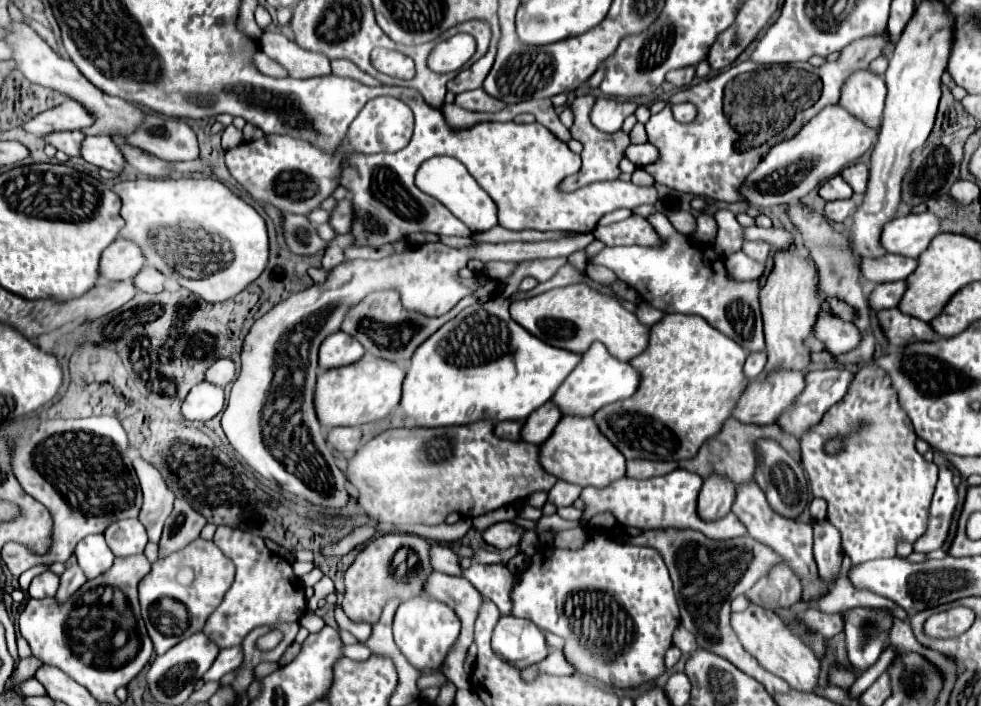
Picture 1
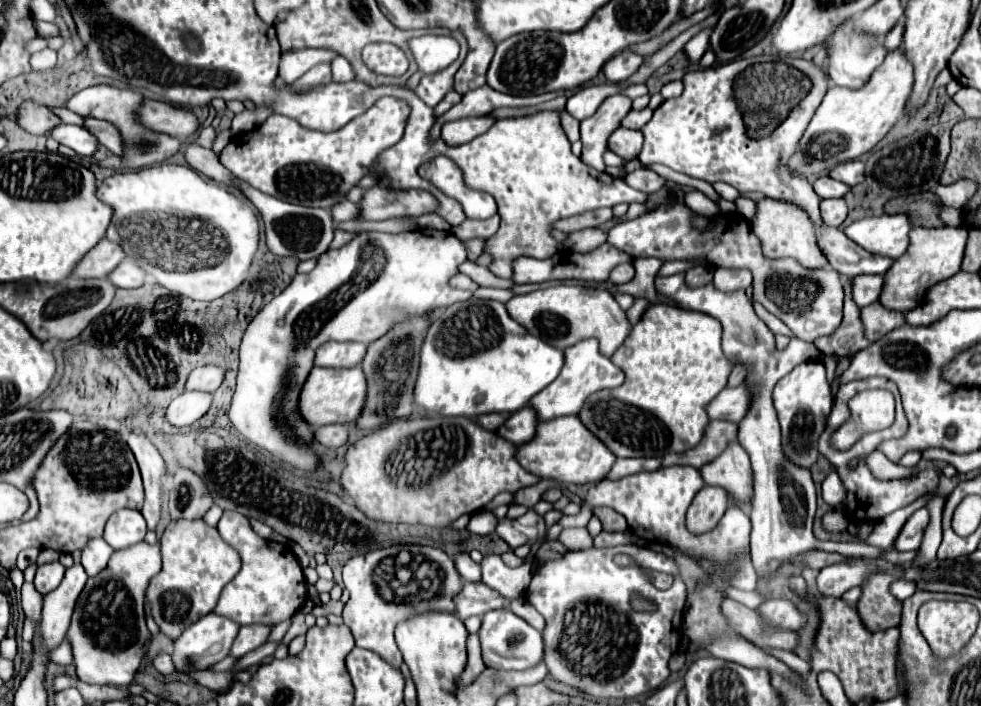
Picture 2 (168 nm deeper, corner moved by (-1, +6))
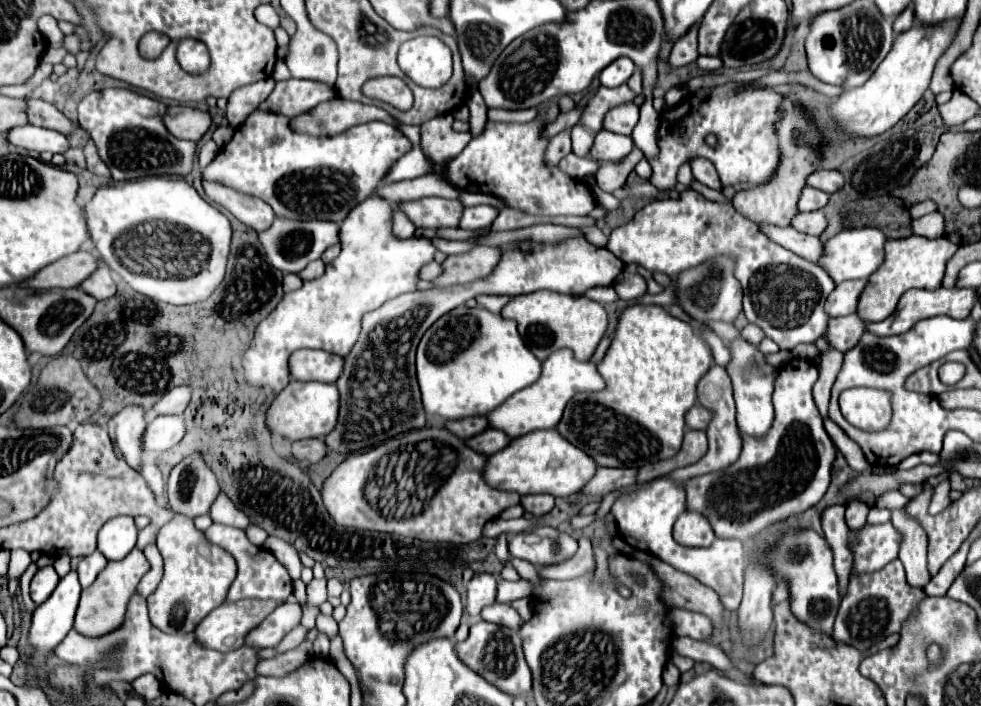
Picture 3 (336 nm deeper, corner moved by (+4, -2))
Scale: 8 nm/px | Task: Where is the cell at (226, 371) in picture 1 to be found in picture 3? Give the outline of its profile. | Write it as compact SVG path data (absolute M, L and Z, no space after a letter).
M180 385L170 389L152 409L156 415L172 415L172 413L184 413L192 399L192 387L190 385Z

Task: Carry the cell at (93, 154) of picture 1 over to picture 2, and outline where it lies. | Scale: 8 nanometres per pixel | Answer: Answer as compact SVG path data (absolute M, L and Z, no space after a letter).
M61 123L61 125L53 127L47 135L53 137L57 143L71 147L79 155L93 155L93 151L97 149L97 139L79 125Z

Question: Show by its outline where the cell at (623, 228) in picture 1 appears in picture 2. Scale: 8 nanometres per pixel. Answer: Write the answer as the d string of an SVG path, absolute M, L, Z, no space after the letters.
M663 203L653 211L647 211L631 221L621 221L615 227L611 227L607 241L615 245L617 249L629 253L631 257L657 257L661 261L697 261L705 263L709 267L725 267L725 269L749 269L753 273L753 301L761 303L769 313L773 313L777 319L781 319L793 333L793 337L803 341L815 341L821 335L833 333L843 317L843 277L833 267L819 267L819 269L807 269L799 261L791 257L783 259L769 259L761 251L761 241L751 231L749 221L739 211L733 213L719 213L711 219L707 229L693 227L695 213L683 205L683 203Z

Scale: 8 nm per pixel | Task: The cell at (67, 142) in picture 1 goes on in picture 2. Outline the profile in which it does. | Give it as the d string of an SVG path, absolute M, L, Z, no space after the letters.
M23 101L17 109L15 121L31 135L45 135L53 125L59 125L59 117L47 109L45 105L39 105L37 101Z

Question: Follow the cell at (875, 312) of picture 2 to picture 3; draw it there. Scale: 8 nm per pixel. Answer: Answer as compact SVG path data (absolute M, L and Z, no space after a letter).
M846 315L846 317L836 317L828 323L826 339L832 343L832 347L846 353L858 345L864 333L866 333L866 321L860 321L858 315Z

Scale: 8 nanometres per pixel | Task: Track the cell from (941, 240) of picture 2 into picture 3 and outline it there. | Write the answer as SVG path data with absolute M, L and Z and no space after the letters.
M912 235L906 239L890 239L886 243L886 259L884 259L882 267L870 275L868 285L860 295L858 315L868 323L884 321L886 317L890 317L896 311L900 297L908 289L912 289L912 287L938 289L942 285L946 263L956 253L956 249L958 249L958 245L954 245L946 237L924 239L918 235Z

